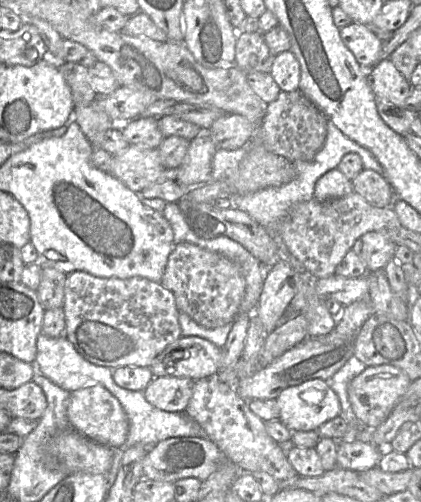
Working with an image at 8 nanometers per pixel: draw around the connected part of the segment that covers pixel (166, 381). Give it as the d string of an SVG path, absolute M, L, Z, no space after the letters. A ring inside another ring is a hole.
M160 376L143 391L146 400L154 407L167 412L183 412L193 393L194 380L190 378Z

